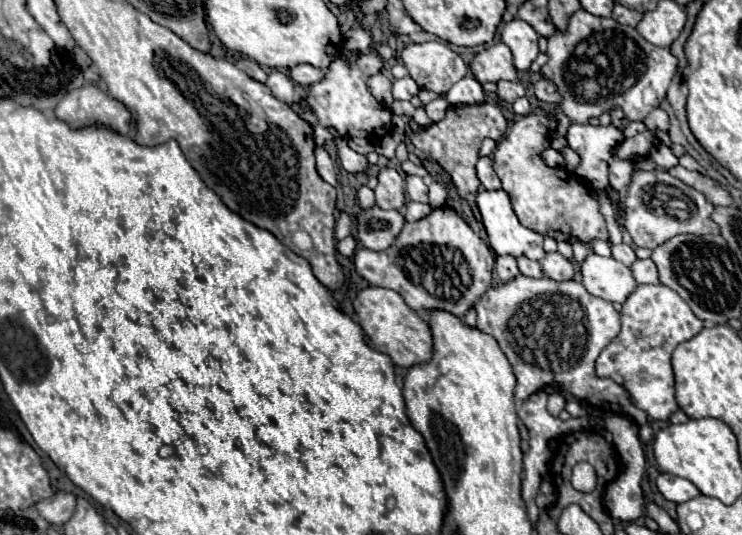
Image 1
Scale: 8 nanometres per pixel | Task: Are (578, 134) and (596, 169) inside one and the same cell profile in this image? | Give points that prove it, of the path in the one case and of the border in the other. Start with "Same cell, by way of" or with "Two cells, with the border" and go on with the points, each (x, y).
Same cell, by way of (583, 131), (590, 147), (591, 172)

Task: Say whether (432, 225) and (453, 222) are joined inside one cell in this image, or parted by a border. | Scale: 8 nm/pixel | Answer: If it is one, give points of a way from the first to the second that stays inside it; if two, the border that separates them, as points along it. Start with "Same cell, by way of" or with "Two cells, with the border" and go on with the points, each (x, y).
Same cell, by way of (442, 221)

